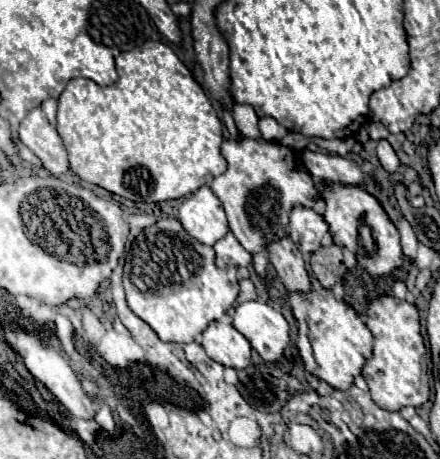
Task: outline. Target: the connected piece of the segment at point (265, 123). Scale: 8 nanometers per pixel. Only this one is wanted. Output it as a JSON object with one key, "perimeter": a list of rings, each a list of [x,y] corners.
{"perimeter":[[[269,116],[259,118],[259,130],[266,141],[279,141],[289,132],[285,126],[281,126],[275,118],[269,118]]]}

